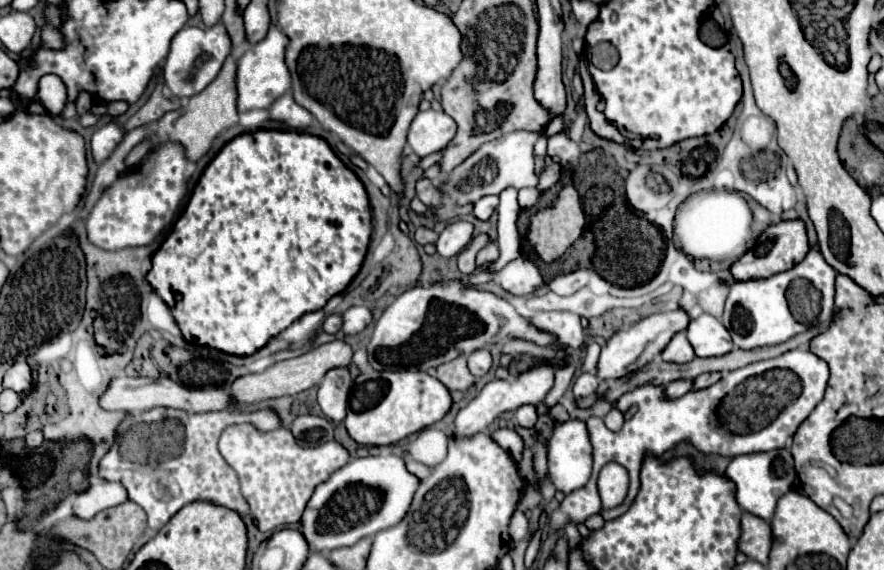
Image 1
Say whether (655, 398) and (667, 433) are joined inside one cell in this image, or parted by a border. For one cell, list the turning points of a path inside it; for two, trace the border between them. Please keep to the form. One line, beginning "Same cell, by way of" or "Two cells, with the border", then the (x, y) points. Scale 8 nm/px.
Same cell, by way of (675, 415), (678, 434)

